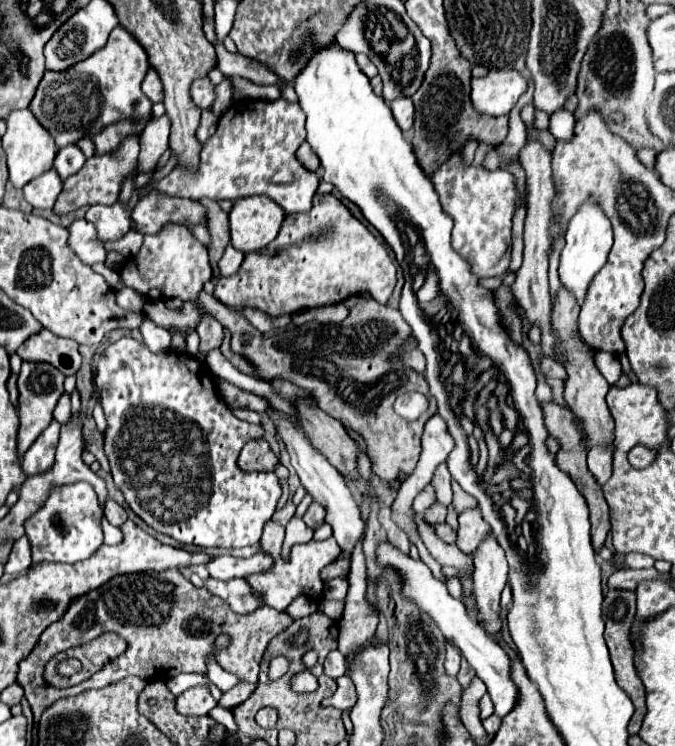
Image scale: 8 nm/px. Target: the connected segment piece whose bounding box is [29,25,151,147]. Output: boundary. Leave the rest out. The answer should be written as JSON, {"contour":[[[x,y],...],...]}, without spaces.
{"contour":[[[115,27],[111,31],[111,37],[107,41],[105,47],[101,47],[95,55],[91,55],[89,59],[81,61],[79,65],[71,67],[69,71],[47,71],[45,77],[39,83],[39,89],[31,101],[31,111],[33,115],[39,119],[39,123],[55,137],[57,147],[65,147],[71,143],[77,143],[81,137],[85,135],[93,135],[97,131],[101,131],[105,125],[117,123],[121,119],[151,119],[151,101],[147,99],[147,95],[143,95],[141,91],[141,81],[145,77],[145,73],[149,71],[149,59],[145,49],[141,47],[141,43],[137,43],[137,39],[125,29],[125,27]]]}

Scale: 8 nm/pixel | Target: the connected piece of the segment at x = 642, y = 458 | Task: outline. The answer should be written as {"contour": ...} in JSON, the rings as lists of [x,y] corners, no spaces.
{"contour":[[[637,445],[637,447],[633,447],[629,451],[629,463],[633,467],[647,467],[653,461],[655,461],[655,451],[651,451],[651,449],[643,447],[643,445]]]}

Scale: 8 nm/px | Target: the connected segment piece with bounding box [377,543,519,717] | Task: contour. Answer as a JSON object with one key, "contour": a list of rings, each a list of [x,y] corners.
{"contour":[[[381,543],[377,547],[377,561],[381,565],[389,565],[389,567],[393,567],[401,573],[403,595],[407,599],[413,599],[415,605],[421,607],[421,611],[425,611],[429,617],[433,617],[447,639],[455,641],[455,645],[461,649],[461,653],[465,655],[469,665],[475,669],[477,677],[487,685],[487,693],[491,695],[493,705],[495,705],[495,715],[505,717],[519,701],[519,691],[517,691],[517,687],[511,679],[511,659],[509,659],[509,655],[497,643],[491,643],[491,639],[485,635],[483,627],[479,627],[477,621],[469,619],[467,609],[461,603],[461,599],[453,599],[447,591],[447,585],[437,581],[431,575],[431,569],[423,561],[415,561],[409,555],[403,555],[391,543]]]}

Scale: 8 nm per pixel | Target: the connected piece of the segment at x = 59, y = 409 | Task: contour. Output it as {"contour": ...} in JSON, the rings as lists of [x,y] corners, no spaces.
{"contour":[[[65,393],[65,395],[59,399],[57,407],[55,407],[55,419],[57,419],[59,423],[65,423],[67,415],[69,415],[69,407],[71,407],[71,401],[69,401],[69,395]]]}

